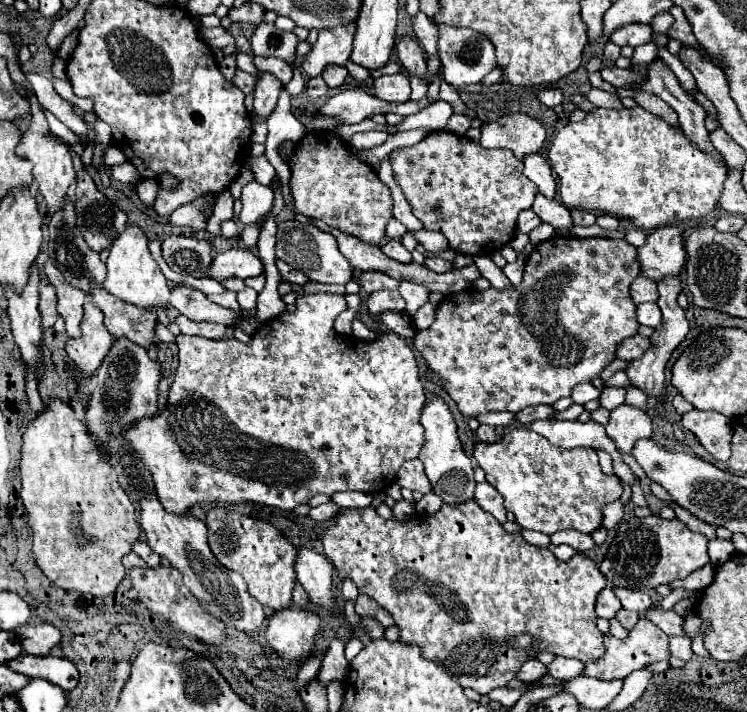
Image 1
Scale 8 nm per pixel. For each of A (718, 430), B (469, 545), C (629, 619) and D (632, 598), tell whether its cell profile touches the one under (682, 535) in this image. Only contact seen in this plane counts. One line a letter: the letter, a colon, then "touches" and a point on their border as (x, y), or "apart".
A: apart
B: touches (602, 574)
C: apart
D: touches (630, 589)

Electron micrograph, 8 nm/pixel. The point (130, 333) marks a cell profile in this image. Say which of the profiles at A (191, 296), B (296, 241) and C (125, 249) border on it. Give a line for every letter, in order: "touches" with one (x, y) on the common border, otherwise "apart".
A: apart
B: apart
C: touches (126, 301)

